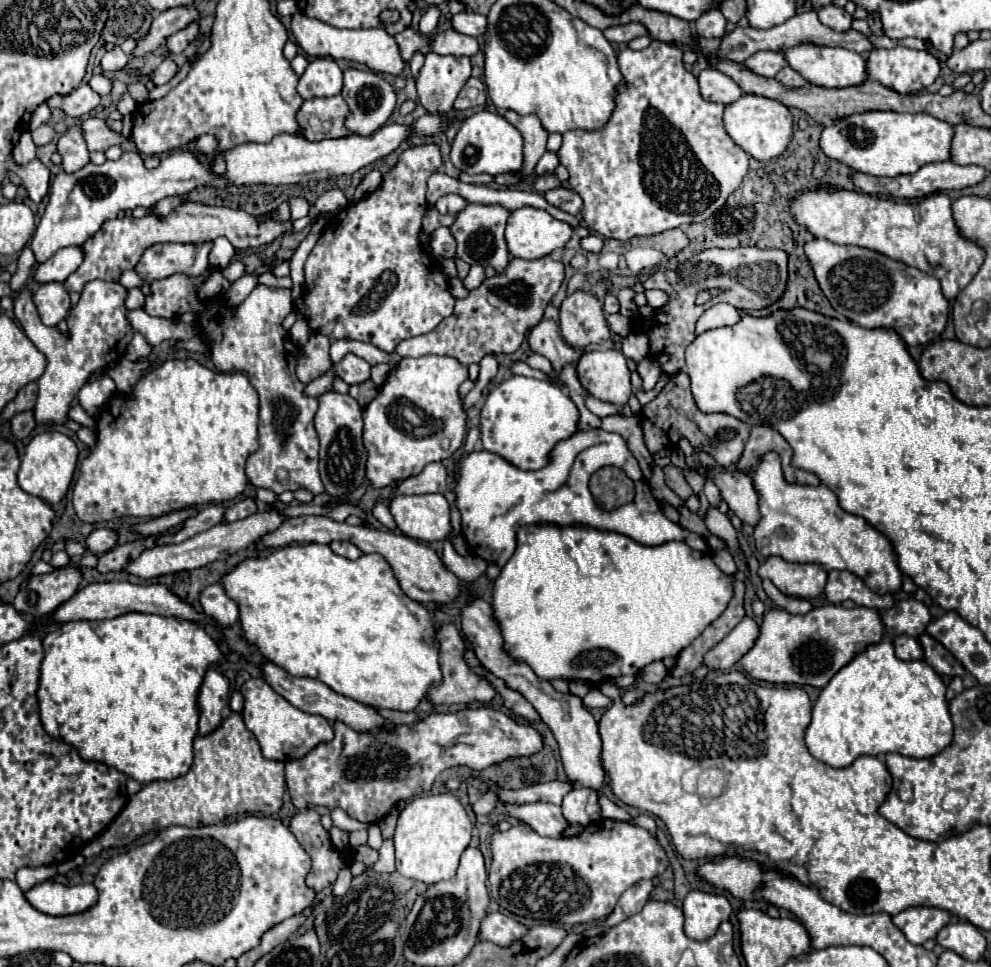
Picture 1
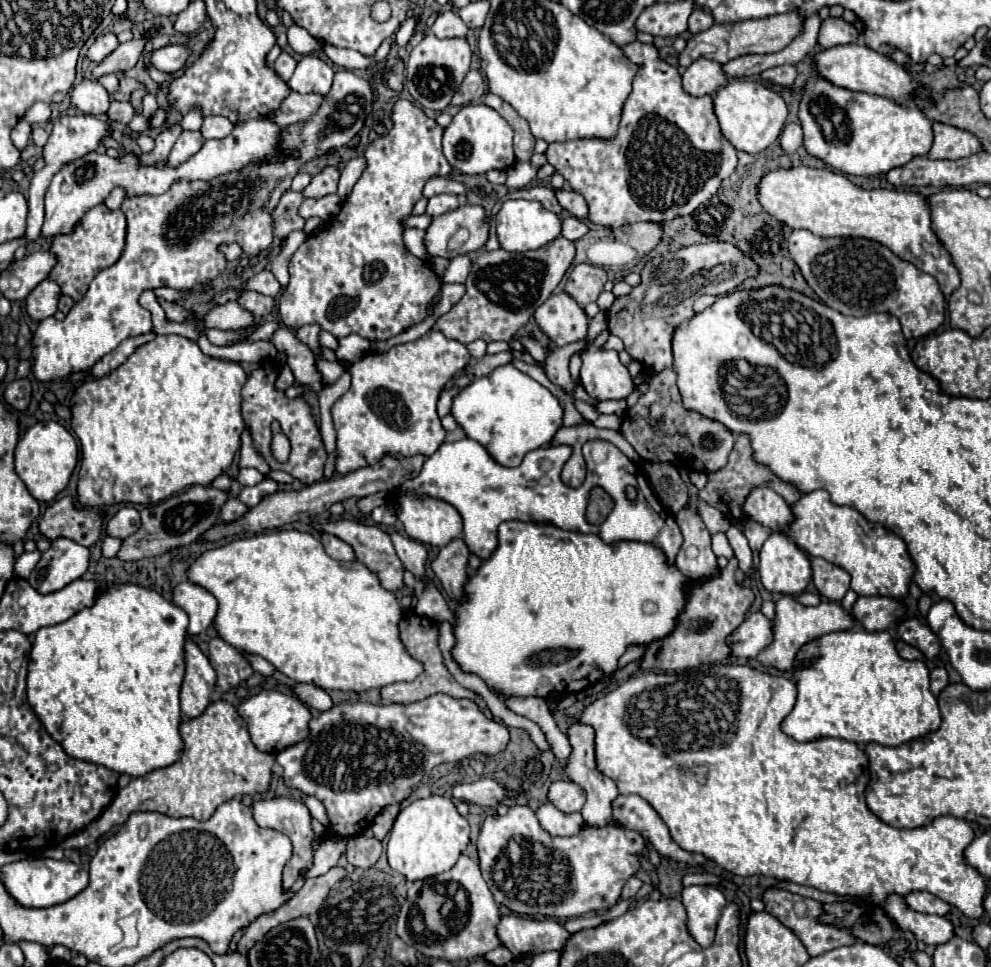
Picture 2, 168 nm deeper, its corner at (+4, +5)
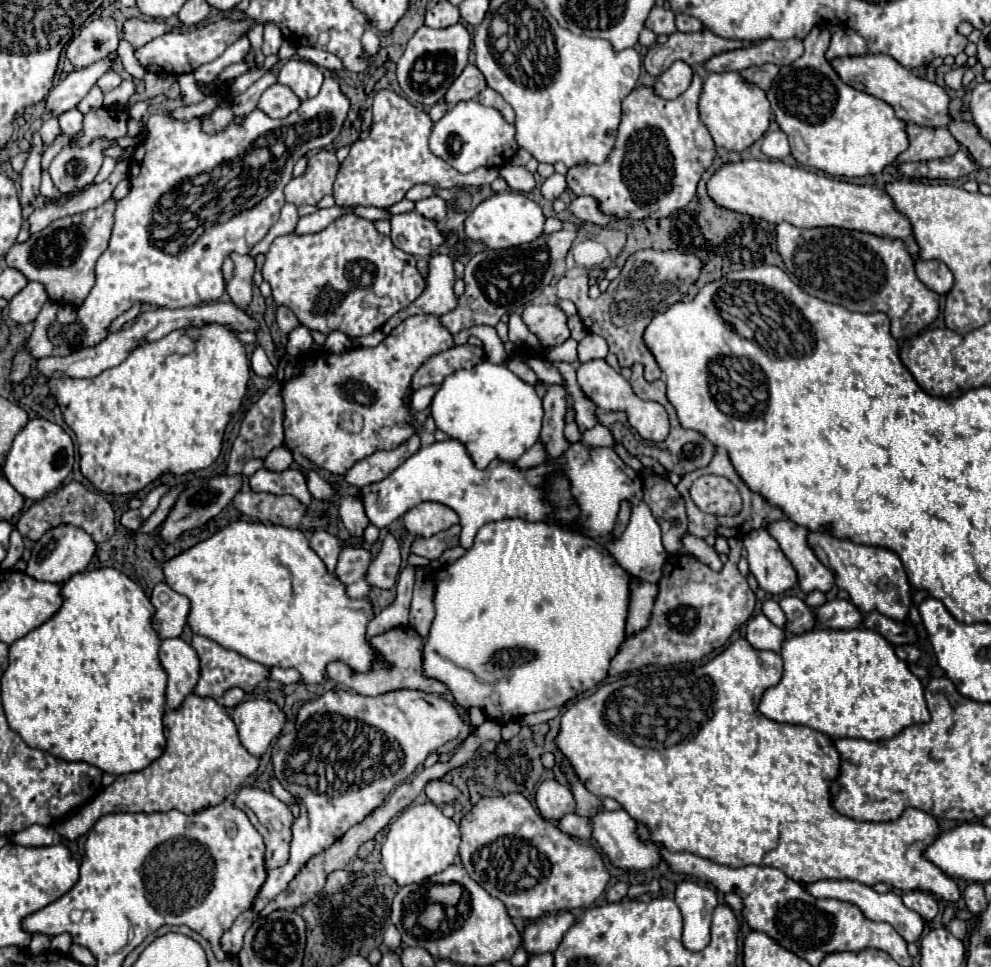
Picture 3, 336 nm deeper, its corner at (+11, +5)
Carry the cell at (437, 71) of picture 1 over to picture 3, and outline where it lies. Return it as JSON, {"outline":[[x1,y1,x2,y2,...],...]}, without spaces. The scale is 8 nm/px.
{"outline":[[422,25,414,37,408,41,408,47,398,61,398,83,402,91,406,93,408,101,416,101,424,107,432,107,434,103,444,99,446,89,452,85,452,81,462,73,462,69,468,65,468,53,470,53,470,31,462,25,450,25,444,29,432,29]]}

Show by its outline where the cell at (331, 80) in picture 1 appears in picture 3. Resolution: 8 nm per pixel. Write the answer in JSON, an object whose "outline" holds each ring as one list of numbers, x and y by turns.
{"outline":[[302,59,286,61,278,73,278,83,290,87,294,91,294,95,302,101,318,95,322,79,324,77,322,77,320,69,314,63,302,61]]}

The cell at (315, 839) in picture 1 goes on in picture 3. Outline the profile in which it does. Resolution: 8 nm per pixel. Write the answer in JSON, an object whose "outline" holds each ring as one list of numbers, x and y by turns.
{"outline":[[242,787,236,795,240,803,258,817,258,823,268,829,266,869,276,869,278,865,284,865,290,849,290,825,294,821,286,803,258,787]]}

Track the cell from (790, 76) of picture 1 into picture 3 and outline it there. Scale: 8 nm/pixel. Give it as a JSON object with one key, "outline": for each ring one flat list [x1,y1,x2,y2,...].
{"outline":[[760,65,760,67,750,67,750,69,740,71,740,75,746,81,750,81,752,85,756,85,760,89,768,89,770,81,776,77,776,73,778,73,776,65]]}

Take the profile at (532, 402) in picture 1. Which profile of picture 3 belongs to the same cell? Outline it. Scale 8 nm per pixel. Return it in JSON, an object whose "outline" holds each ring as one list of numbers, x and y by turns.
{"outline":[[482,361,474,369,458,369,442,381,432,397,430,415,436,429,460,441,474,465,484,469,494,459,512,463,522,457,538,441,544,409,532,385,516,377,506,365]]}

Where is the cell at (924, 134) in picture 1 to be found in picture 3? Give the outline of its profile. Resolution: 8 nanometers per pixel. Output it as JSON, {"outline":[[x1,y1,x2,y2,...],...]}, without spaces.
{"outline":[[814,27,804,39,804,53,792,65,780,67,766,97,780,129,788,135,792,157,818,171,836,177,864,177,880,173,886,165,906,151,906,131,892,107,870,95,846,85,826,59,830,31]]}

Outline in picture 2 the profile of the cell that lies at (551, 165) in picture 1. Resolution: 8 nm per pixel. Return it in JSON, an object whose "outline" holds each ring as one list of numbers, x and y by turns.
{"outline":[[531,161,525,163,515,163,509,171,507,171,507,181,505,185,513,191,513,189,523,189,527,185,531,185,531,181,535,181,537,177,537,167,531,165]]}

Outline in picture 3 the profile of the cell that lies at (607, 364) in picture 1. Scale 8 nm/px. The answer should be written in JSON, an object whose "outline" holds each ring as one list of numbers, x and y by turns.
{"outline":[[594,359,594,361,580,365,578,367,578,385,580,385,582,393,596,405,596,409,600,409,600,411,622,411,628,415,628,419,632,417,632,423,636,423,636,425,630,425,630,427,634,427,642,439,658,443,658,441,664,441,668,437,666,409,660,403,654,403,654,401,646,403,640,397,636,397,630,383,618,371,614,371,604,359]]}

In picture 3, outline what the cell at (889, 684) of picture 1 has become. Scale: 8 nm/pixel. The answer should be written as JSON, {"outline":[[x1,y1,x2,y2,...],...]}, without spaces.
{"outline":[[864,627,850,631,812,629,808,633,788,637,782,643,780,655,784,659,782,679,778,685,768,687,762,693,758,705,762,715,778,723,806,725,810,729,828,735,830,739,858,737,866,741,878,741,878,739,890,739,910,725,930,721,920,679,910,673,908,665,896,657,892,645,876,631]]}

